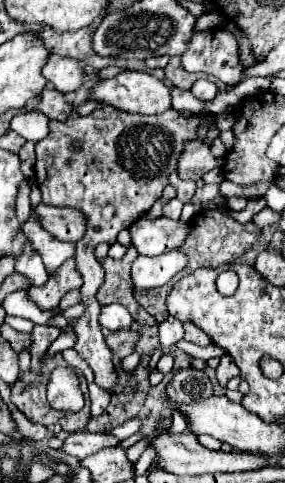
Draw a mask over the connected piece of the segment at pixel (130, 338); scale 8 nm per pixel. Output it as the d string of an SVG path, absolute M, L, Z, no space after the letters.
M128 328L128 330L112 332L110 336L106 336L106 342L108 342L108 348L114 352L114 356L124 358L124 356L134 352L138 338L140 338L140 332Z

